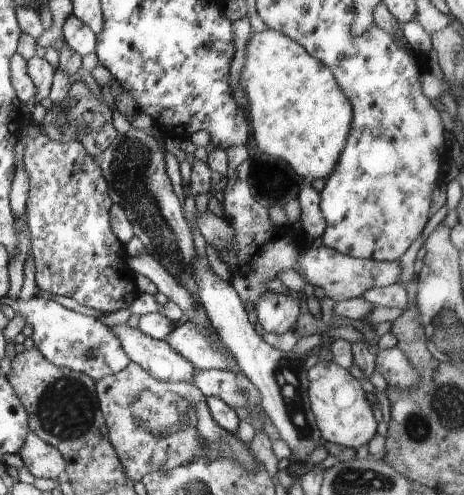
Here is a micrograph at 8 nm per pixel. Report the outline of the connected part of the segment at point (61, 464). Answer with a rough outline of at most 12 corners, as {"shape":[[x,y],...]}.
{"shape":[[36,433],[17,454],[35,478],[64,477],[62,453]]}

